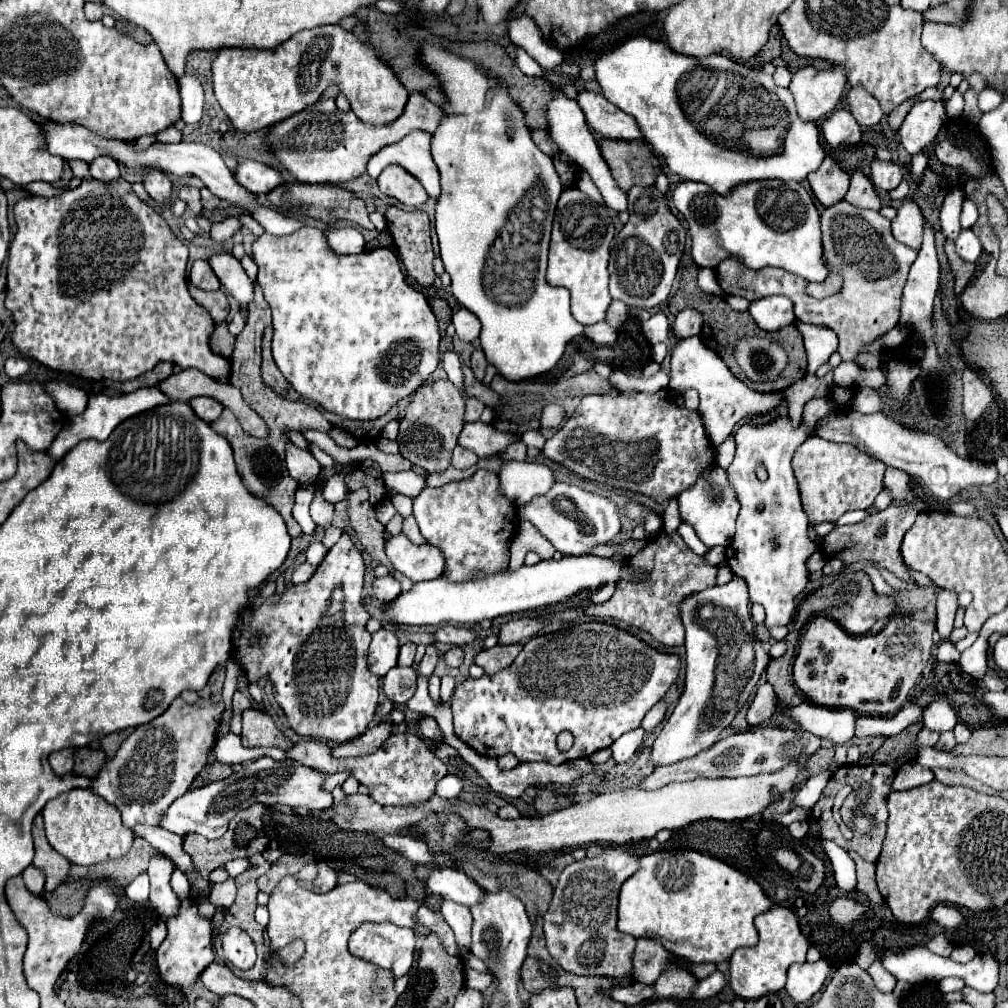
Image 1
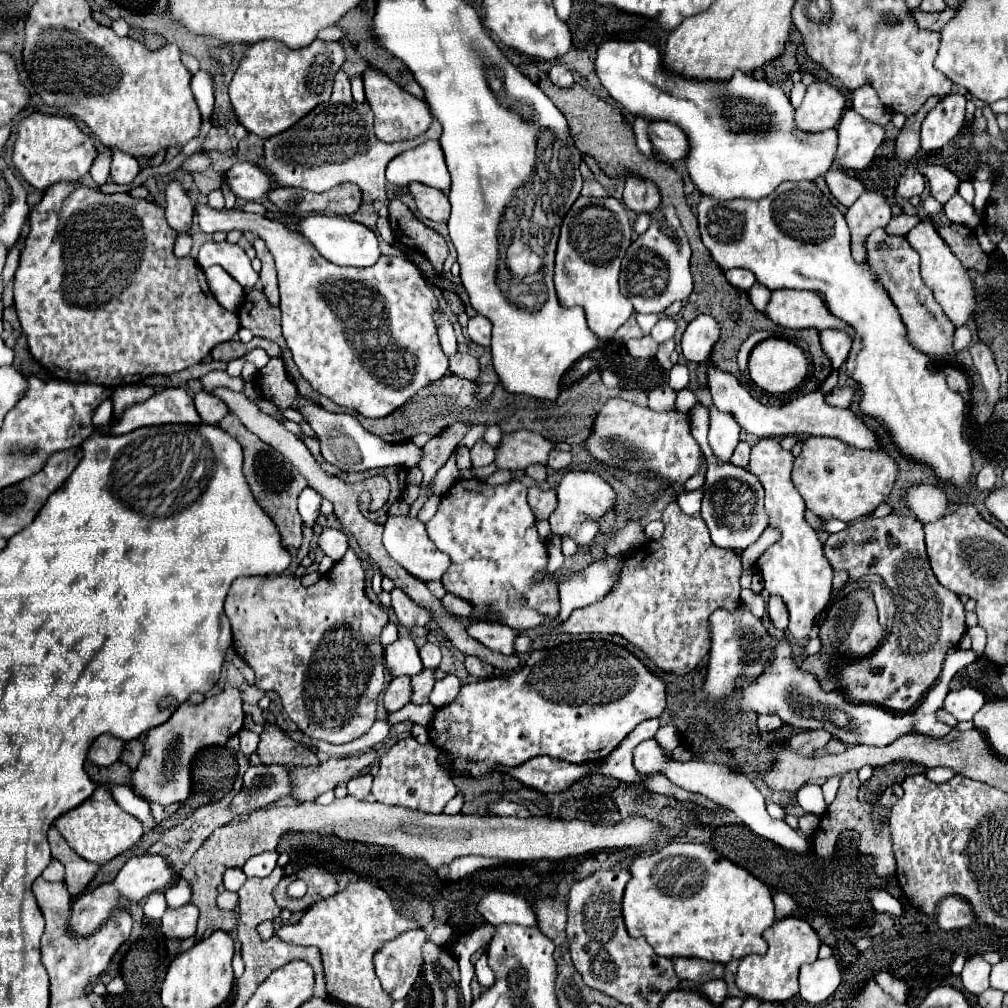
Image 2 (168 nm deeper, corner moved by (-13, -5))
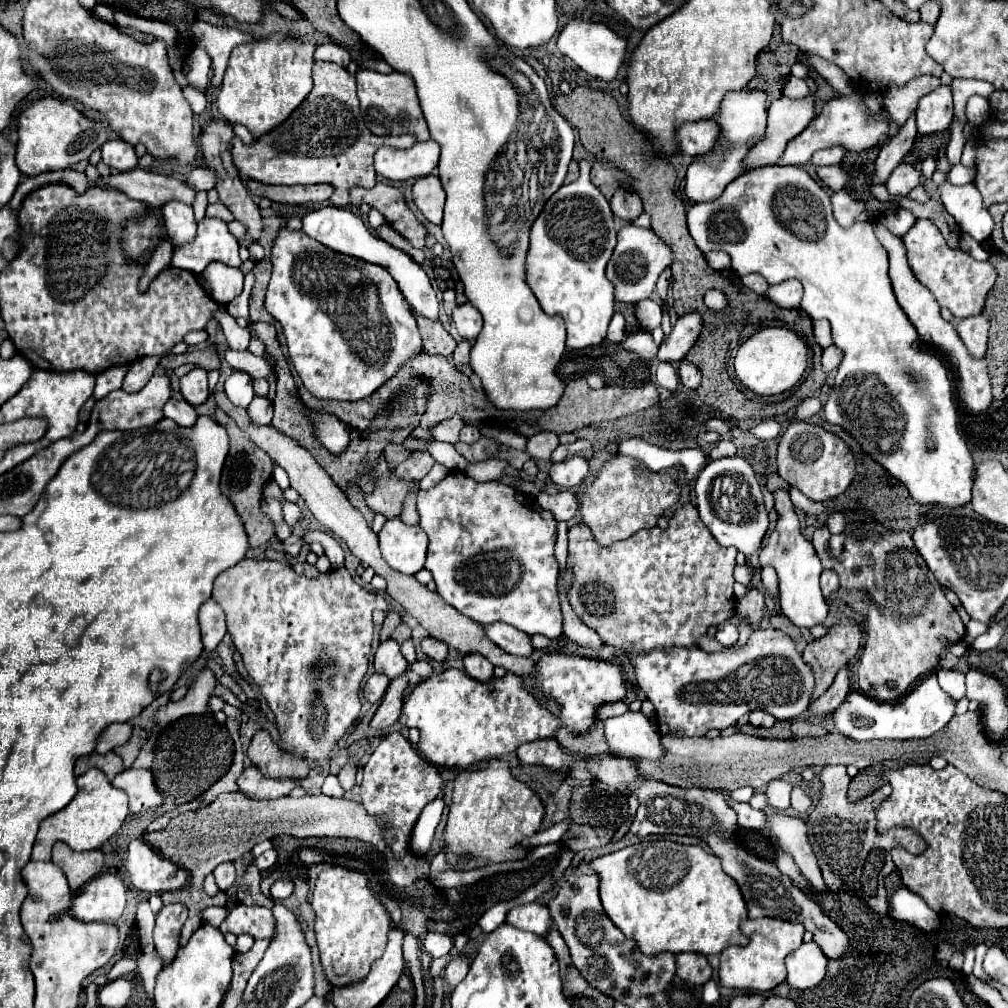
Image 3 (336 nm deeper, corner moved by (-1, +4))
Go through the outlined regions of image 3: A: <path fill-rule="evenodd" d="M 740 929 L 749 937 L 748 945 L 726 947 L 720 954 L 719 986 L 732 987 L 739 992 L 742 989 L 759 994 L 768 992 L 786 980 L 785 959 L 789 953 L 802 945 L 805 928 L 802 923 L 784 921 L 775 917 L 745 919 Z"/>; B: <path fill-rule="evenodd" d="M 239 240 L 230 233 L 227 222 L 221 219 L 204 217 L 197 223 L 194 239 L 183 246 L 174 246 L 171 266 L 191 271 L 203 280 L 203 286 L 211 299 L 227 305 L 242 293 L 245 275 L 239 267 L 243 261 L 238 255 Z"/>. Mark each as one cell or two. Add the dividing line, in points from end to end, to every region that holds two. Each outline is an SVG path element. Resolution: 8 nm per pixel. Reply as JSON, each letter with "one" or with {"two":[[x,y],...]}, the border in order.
{"A":"one","B":{"two":[[238,268],[223,262],[213,261],[199,275]]}}

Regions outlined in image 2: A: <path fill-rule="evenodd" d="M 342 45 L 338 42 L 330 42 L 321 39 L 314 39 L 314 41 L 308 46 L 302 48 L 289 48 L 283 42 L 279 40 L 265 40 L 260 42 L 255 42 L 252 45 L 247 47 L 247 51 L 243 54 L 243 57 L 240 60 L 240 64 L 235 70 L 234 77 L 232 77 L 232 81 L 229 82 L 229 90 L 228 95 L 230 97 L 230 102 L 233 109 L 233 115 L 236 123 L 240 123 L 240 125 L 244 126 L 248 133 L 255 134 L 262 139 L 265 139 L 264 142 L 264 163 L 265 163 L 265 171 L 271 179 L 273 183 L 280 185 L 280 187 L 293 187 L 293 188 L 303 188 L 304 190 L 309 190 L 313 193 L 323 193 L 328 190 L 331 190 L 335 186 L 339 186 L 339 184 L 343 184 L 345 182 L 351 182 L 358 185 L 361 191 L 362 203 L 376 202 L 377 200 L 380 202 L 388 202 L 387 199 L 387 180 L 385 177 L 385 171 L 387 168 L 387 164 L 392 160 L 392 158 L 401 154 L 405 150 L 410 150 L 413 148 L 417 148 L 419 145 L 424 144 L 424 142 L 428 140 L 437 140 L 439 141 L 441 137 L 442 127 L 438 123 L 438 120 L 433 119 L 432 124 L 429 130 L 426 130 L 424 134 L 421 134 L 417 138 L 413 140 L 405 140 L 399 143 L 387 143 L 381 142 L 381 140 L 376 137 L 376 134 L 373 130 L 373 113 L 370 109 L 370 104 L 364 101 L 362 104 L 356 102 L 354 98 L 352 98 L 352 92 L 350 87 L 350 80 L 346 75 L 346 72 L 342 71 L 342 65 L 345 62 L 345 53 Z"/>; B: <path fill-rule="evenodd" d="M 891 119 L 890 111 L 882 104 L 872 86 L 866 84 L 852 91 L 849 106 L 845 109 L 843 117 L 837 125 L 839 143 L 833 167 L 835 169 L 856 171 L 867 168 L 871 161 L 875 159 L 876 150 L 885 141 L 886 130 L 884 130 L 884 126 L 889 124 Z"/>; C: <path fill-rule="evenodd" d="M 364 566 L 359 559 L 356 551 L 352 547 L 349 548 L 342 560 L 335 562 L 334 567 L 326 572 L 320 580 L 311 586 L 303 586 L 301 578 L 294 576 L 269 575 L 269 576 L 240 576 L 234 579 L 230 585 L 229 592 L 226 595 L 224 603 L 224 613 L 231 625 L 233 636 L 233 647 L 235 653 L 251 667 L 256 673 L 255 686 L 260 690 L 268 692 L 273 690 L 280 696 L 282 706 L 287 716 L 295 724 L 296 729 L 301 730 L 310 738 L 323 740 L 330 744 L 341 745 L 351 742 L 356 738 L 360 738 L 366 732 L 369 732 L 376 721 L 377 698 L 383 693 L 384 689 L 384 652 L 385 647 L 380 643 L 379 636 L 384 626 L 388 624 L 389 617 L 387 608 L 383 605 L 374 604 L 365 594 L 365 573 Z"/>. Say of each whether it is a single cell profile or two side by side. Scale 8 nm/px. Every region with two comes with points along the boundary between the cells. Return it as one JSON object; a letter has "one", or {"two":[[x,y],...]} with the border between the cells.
{"A":{"two":[[341,70],[333,77],[331,93],[326,101],[318,103],[284,131],[265,139]]},"B":{"two":[[849,106],[864,117],[884,125]]},"C":"one"}

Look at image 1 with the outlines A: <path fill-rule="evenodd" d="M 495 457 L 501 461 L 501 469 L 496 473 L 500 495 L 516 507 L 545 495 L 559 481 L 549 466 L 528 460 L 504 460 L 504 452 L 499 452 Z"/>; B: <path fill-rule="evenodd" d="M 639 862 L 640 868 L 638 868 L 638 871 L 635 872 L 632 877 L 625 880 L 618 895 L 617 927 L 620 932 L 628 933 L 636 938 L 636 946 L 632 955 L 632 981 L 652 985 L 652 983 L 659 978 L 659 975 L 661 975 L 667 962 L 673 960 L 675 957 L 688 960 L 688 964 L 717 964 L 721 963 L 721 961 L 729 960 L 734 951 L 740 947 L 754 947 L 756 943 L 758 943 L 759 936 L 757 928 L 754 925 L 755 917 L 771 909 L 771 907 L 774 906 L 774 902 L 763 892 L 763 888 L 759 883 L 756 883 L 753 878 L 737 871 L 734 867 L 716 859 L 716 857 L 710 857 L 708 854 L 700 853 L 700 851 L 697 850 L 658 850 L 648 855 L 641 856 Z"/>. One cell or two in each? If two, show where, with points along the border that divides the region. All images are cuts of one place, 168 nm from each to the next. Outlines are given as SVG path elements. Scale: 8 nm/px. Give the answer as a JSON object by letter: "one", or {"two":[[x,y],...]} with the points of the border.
{"A":"one","B":{"two":[[636,938],[652,937],[674,957]]}}

